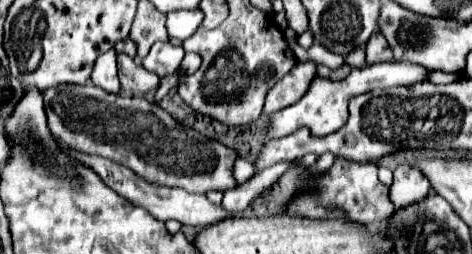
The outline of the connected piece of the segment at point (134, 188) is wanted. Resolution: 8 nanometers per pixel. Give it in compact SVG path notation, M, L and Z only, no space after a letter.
M70 152L74 158L78 158L80 162L84 162L86 166L90 166L108 188L112 188L114 192L118 192L120 196L124 196L126 200L130 200L132 204L138 204L142 208L146 208L156 220L178 220L184 226L192 226L192 228L208 228L208 224L218 224L230 216L236 216L228 210L224 210L222 206L210 204L206 200L204 194L190 194L184 192L182 188L166 188L166 186L152 186L148 182L144 182L142 178L138 178L132 170L108 160L108 158L100 158L100 156L86 156L86 154L78 154L78 152Z

